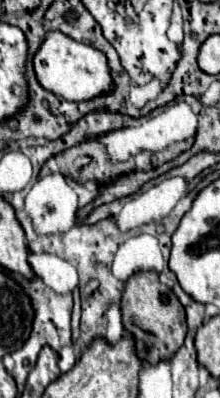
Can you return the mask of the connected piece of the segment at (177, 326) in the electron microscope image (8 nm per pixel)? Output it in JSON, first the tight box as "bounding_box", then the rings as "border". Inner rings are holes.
{"bounding_box":[121,272,187,364],"border":[[[139,272],[125,282],[121,296],[121,314],[125,330],[135,340],[135,352],[141,362],[157,364],[161,360],[171,360],[175,350],[181,348],[187,332],[185,312],[177,296],[159,282],[157,272]]]}

